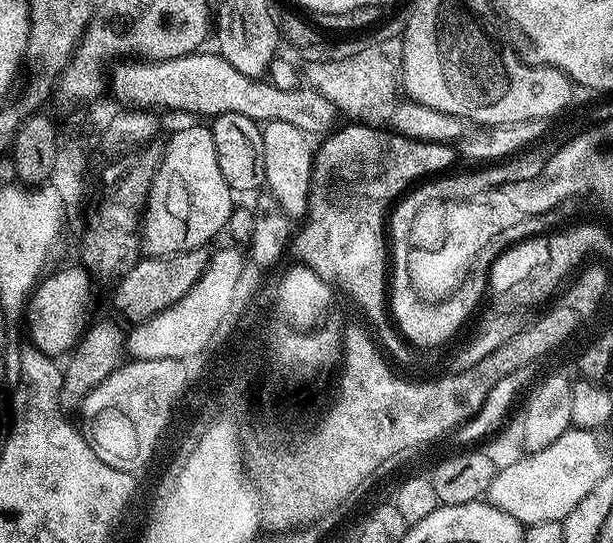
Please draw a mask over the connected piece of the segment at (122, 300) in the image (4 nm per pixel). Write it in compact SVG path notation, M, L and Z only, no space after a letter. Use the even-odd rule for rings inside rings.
M201 248L181 252L175 256L151 256L139 258L122 279L117 281L114 292L114 308L127 320L127 325L142 324L180 300L198 281L206 269L208 256Z

